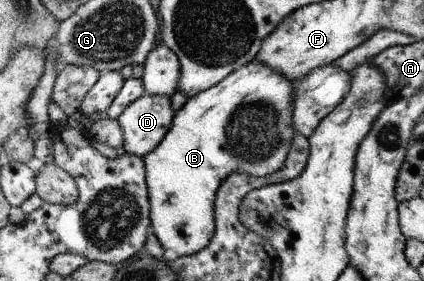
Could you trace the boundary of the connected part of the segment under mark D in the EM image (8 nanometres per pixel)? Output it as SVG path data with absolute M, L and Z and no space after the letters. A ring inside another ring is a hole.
M144 94L130 103L117 119L124 134L126 153L141 158L148 156L168 135L173 125L171 97Z

